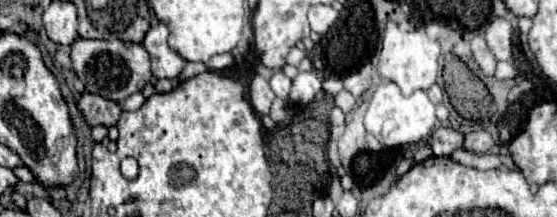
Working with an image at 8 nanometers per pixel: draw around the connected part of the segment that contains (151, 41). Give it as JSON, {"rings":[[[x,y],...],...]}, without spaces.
{"rings":[[[158,23],[146,33],[144,47],[152,59],[152,75],[158,79],[174,79],[186,65],[186,59],[180,57],[168,43],[170,29],[164,23]]]}

